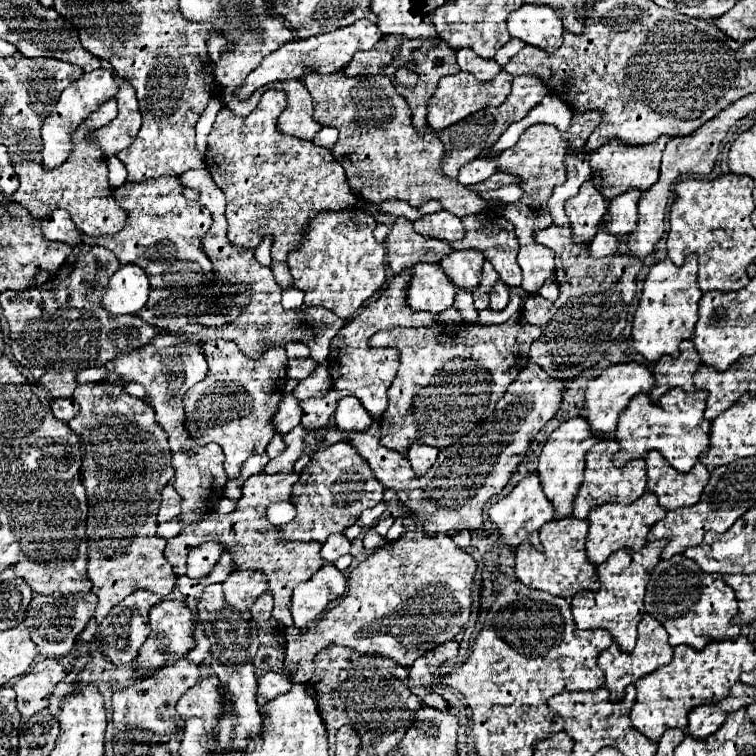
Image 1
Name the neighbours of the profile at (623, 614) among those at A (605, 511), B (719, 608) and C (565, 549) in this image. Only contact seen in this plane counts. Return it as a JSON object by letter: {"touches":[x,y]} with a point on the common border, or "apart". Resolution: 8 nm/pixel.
{"A":{"touches":[622,548]},"B":{"touches":[647,583]},"C":{"touches":[591,590]}}

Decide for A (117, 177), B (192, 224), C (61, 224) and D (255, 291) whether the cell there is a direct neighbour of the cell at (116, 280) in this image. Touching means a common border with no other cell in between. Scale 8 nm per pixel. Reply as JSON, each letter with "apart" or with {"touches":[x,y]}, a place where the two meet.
{"A":"apart","B":{"touches":[142,269]},"C":"apart","D":{"touches":[146,302]}}

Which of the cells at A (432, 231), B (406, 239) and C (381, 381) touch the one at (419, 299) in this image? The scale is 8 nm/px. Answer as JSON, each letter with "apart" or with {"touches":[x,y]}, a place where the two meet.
{"A":"apart","B":{"touches":[425,262]},"C":{"touches":[407,303]}}

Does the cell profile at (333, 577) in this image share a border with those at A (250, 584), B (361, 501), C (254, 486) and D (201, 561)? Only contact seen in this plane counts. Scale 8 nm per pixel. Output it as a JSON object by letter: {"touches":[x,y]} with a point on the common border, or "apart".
{"A":"apart","B":"apart","C":{"touches":[293,591]},"D":"apart"}

